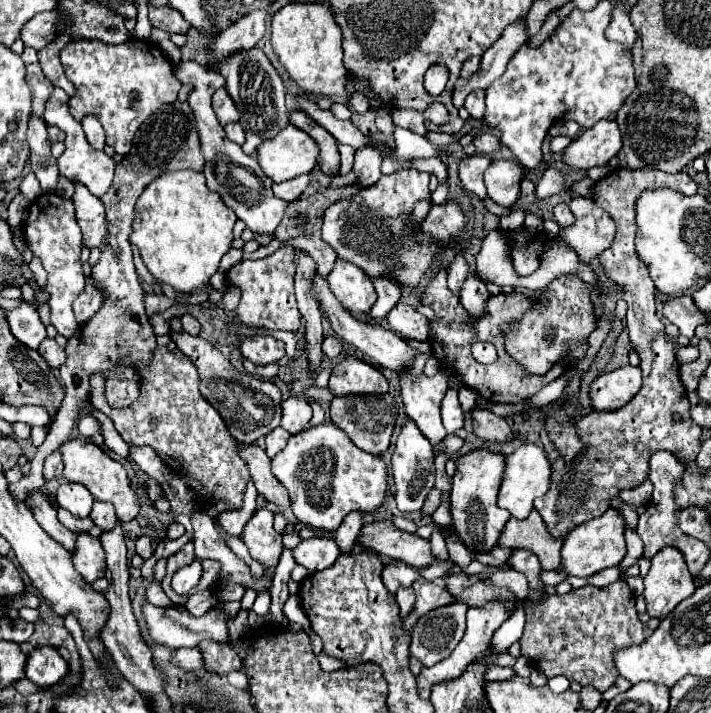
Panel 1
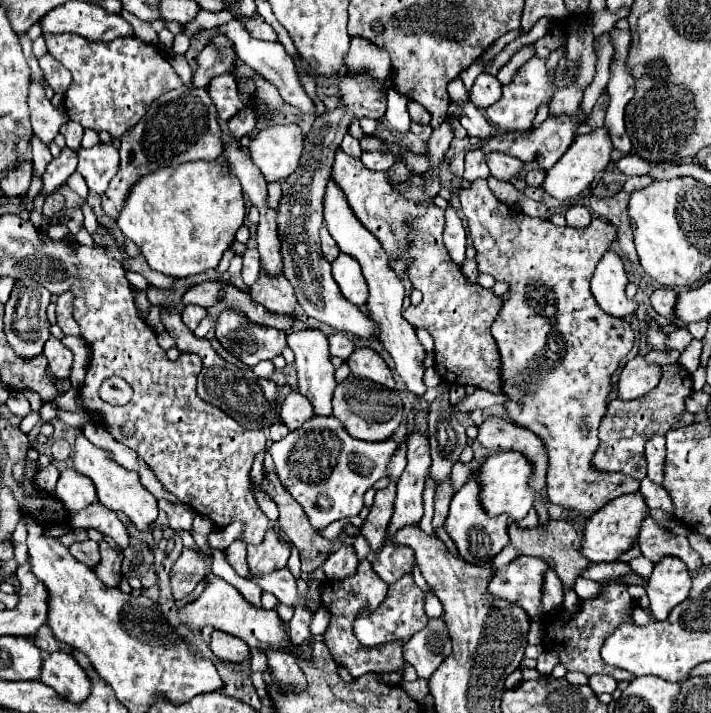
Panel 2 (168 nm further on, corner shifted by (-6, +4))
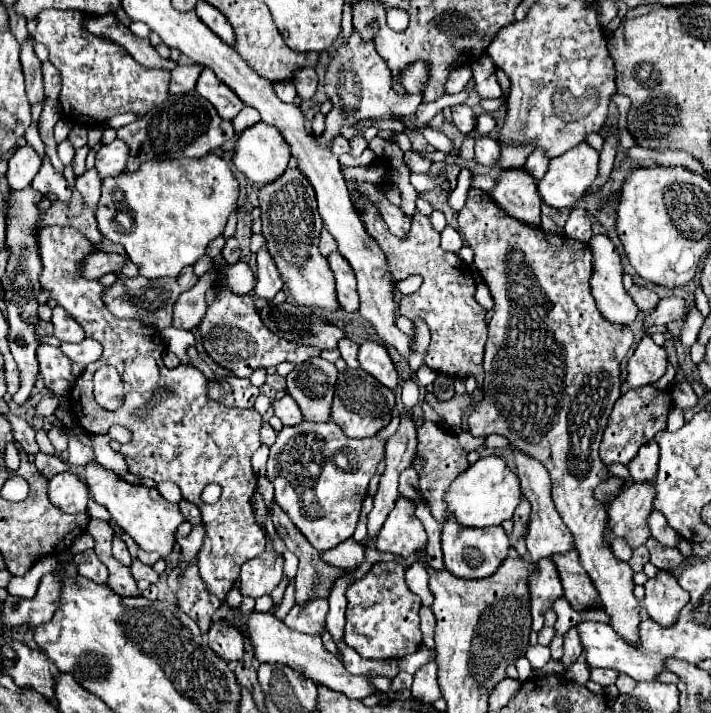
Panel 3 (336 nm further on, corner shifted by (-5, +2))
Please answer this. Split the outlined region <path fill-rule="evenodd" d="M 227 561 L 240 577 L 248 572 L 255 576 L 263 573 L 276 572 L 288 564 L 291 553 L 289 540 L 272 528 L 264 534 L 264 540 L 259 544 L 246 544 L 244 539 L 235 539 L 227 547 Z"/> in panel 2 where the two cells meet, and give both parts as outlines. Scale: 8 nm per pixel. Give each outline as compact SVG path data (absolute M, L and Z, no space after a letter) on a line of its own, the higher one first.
M268 528L264 534L264 540L259 544L247 544L247 564L249 572L255 576L261 576L263 573L276 572L278 569L283 569L288 564L291 553L291 544L289 540L272 528Z
M235 539L230 546L227 547L227 561L229 561L234 571L240 577L247 576L249 572L249 567L247 564L247 544L244 539Z

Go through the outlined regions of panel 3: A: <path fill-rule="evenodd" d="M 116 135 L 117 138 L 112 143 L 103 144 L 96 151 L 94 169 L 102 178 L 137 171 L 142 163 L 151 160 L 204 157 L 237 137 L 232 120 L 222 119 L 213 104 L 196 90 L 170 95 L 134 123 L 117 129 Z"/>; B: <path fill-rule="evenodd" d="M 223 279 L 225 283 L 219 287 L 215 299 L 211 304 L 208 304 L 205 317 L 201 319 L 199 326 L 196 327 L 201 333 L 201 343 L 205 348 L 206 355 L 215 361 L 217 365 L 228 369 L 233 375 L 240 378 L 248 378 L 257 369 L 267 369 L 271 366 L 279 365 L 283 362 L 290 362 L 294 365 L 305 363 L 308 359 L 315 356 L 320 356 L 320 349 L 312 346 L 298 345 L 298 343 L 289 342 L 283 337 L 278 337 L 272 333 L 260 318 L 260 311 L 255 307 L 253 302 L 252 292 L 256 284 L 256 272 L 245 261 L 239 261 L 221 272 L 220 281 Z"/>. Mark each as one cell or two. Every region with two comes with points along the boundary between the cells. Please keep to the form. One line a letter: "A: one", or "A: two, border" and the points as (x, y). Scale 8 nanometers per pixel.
A: two, border (117, 138), (120, 138), (128, 148), (124, 171)
B: two, border (221, 286), (228, 287), (239, 294), (251, 294)

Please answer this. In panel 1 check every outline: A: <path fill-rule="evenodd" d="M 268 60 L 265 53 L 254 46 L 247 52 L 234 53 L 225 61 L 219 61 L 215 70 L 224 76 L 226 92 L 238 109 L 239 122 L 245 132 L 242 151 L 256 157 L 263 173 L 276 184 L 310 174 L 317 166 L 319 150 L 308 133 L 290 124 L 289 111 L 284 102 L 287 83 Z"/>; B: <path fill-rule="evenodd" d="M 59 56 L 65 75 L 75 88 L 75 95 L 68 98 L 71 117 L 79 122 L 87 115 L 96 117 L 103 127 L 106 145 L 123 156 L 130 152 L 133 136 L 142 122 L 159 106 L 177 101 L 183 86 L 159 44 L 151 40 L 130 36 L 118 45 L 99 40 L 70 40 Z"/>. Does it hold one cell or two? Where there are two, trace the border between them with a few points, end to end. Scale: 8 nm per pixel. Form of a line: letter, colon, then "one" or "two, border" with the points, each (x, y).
A: two, border (289, 124), (274, 136), (264, 140), (255, 149), (256, 156)
B: one

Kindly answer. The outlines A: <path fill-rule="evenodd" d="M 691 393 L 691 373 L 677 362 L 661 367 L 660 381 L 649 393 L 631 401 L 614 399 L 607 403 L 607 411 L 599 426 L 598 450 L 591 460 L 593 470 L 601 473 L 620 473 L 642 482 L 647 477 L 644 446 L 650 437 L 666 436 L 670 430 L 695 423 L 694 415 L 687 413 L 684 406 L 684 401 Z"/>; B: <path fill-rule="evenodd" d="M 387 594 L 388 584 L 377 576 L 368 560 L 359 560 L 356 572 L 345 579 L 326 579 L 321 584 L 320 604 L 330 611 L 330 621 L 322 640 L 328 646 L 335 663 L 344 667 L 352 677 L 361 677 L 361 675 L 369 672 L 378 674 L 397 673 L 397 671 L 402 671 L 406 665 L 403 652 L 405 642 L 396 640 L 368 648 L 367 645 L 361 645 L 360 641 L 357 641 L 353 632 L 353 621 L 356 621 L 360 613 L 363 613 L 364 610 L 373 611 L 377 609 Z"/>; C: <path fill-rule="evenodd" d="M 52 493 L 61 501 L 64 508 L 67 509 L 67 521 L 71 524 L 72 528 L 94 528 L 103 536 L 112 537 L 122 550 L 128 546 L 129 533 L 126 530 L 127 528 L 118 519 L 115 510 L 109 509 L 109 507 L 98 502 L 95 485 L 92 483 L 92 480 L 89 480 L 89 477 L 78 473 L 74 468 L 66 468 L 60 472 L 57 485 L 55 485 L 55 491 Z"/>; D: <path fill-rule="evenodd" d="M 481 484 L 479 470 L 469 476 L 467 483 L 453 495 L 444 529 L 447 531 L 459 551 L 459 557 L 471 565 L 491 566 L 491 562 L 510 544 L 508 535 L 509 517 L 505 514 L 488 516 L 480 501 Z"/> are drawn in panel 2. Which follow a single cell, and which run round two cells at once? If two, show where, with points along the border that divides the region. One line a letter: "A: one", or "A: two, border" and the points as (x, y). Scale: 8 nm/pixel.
A: one
B: one
C: two, border (97, 500), (82, 508), (68, 515)
D: one

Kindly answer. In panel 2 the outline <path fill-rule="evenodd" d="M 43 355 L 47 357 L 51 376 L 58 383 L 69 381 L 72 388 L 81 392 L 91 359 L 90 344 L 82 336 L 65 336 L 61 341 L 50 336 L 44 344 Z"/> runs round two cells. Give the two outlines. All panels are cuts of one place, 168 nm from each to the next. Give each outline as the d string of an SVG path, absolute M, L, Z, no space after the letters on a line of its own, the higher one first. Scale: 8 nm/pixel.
M50 336L44 344L43 355L47 357L51 376L60 384L68 381L73 364L72 351L60 339Z
M65 336L61 341L73 354L73 364L68 381L71 383L72 388L81 392L87 365L91 359L90 344L82 336Z

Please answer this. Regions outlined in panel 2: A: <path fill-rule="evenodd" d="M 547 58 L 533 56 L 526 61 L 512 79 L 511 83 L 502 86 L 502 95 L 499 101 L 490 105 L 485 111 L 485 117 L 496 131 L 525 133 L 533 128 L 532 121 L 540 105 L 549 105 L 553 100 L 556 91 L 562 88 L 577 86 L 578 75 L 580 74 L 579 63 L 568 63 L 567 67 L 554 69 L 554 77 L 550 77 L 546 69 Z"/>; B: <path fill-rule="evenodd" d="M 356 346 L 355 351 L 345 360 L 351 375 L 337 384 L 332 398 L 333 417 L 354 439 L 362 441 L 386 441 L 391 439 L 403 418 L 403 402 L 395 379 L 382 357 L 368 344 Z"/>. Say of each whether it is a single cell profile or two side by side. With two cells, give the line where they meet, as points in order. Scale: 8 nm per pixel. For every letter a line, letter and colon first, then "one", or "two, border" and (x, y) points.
A: one
B: two, border (351, 374), (367, 377), (388, 388), (395, 389)

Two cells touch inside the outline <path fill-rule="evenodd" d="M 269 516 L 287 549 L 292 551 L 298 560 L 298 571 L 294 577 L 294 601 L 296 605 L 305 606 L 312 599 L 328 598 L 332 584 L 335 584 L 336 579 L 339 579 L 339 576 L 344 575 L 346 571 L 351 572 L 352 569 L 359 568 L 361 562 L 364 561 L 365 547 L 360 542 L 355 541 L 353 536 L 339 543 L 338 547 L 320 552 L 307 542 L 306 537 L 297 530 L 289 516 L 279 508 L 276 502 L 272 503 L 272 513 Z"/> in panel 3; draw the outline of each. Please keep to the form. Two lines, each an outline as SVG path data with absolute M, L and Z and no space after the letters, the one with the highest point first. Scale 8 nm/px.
M276 502L272 503L271 517L276 532L282 538L287 549L292 551L298 560L298 571L294 577L294 601L296 605L304 605L310 603L312 599L324 599L328 598L329 592L331 592L332 584L335 584L336 579L339 576L344 575L346 572L344 569L326 565L322 559L320 559L321 552L312 547L311 543L307 542L305 536L297 530L295 524L291 521L289 516L279 508Z
M351 536L350 539L339 543L338 547L321 552L320 559L322 559L326 565L351 572L352 569L359 568L361 562L364 561L365 551L364 545L355 541L353 536Z

